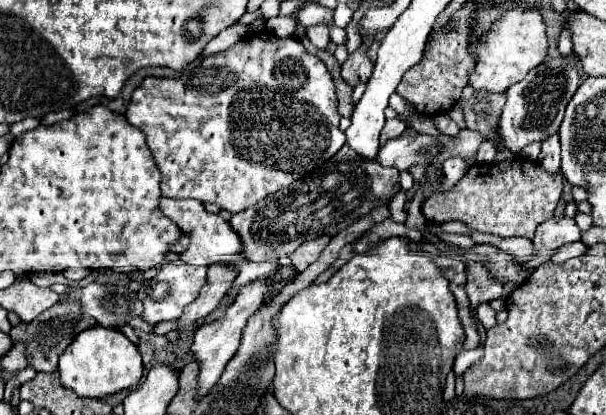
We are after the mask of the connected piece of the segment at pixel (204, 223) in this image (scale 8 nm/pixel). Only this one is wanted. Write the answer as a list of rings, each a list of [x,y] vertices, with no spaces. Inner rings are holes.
[[[160,198],[160,208],[166,216],[170,216],[178,228],[182,228],[182,234],[190,236],[190,246],[178,254],[182,262],[208,267],[213,263],[228,264],[232,266],[238,276],[232,283],[232,287],[242,288],[252,280],[258,280],[262,276],[272,276],[278,268],[278,260],[264,260],[264,262],[252,262],[244,256],[242,240],[236,234],[236,230],[230,226],[228,220],[224,220],[220,214],[210,214],[204,210],[204,204],[198,200],[174,200],[174,198]]]

